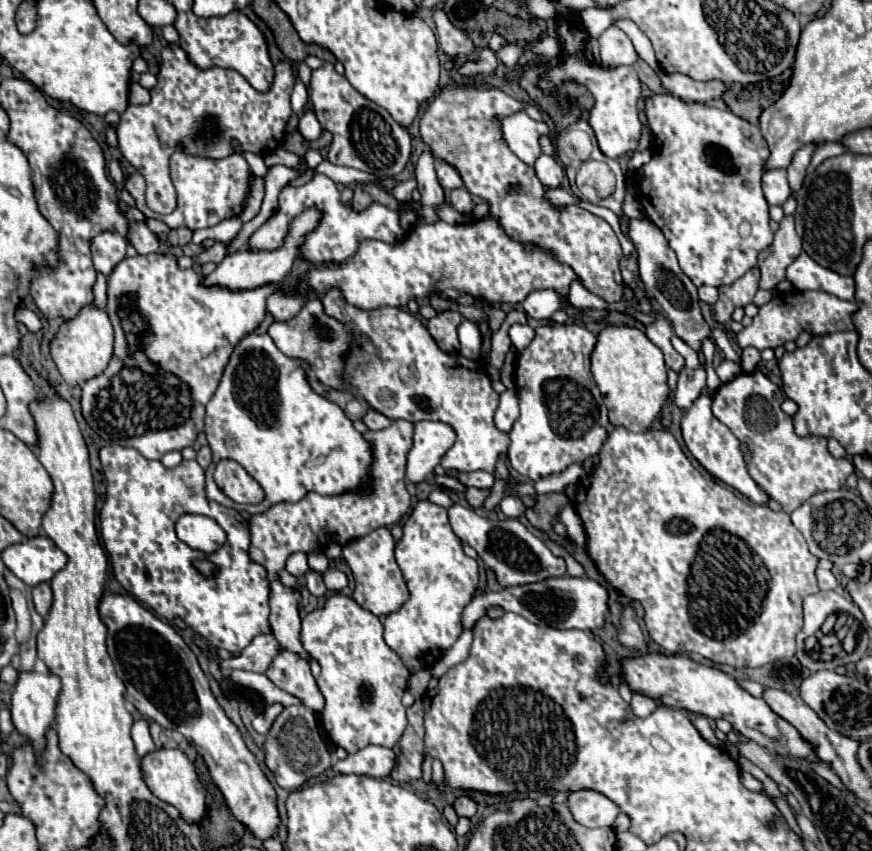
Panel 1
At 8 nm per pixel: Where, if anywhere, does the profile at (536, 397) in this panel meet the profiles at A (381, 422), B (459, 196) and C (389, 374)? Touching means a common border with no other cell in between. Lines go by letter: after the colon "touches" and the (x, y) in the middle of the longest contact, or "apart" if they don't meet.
A: apart
B: apart
C: touches (508, 443)

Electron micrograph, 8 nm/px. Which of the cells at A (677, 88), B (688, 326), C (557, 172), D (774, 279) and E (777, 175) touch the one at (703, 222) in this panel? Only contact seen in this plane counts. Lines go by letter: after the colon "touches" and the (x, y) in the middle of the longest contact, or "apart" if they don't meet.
A: touches (690, 102)
B: touches (677, 260)
C: apart
D: touches (765, 249)
E: touches (762, 189)

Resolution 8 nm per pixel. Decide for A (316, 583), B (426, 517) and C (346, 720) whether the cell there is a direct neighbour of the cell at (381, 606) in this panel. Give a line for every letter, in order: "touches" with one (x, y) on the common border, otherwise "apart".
A: apart
B: touches (404, 582)
C: touches (365, 608)

